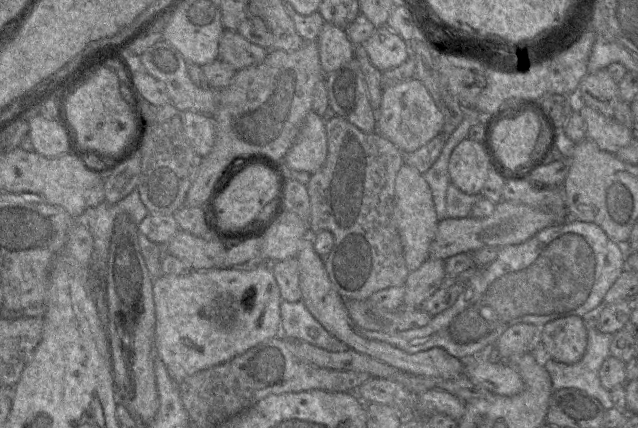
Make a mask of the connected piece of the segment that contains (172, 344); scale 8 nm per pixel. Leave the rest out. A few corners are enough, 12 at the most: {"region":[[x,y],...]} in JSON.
{"region":[[271,264],[153,279],[179,384],[281,335]]}

